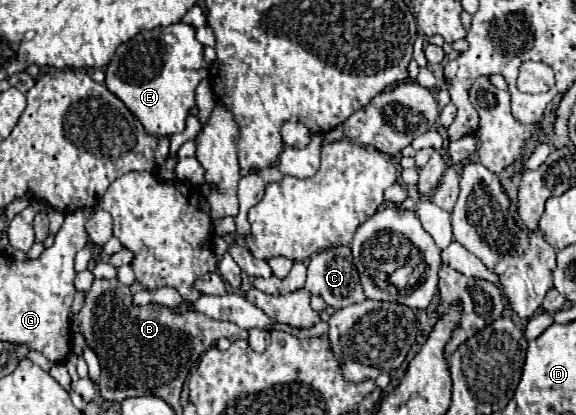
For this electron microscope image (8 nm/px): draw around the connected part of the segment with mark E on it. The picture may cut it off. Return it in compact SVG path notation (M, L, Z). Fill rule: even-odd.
M174 23L170 27L156 27L152 31L142 31L130 43L122 43L106 69L106 87L124 101L124 105L140 119L150 135L174 135L184 131L188 111L194 107L194 91L198 83L206 77L206 61L202 57L204 45L194 39L194 27L186 23ZM164 35L172 35L174 43L166 43Z

